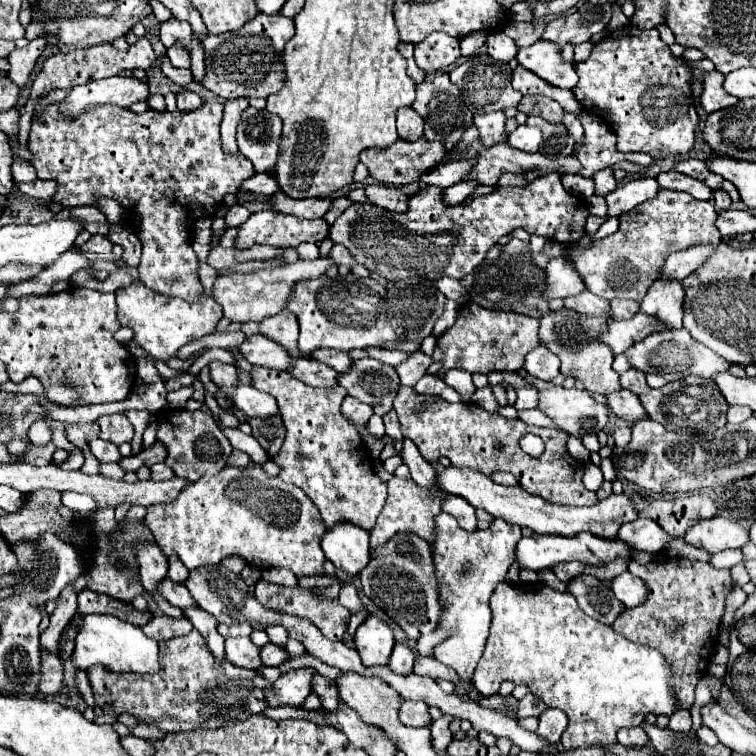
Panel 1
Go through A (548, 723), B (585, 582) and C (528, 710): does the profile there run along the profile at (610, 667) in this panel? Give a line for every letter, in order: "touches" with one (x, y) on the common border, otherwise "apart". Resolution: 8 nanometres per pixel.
A: touches (566, 717)
B: touches (585, 612)
C: touches (539, 698)

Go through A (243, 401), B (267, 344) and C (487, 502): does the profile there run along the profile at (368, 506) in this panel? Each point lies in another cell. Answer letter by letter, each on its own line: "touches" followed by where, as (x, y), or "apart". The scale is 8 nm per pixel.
A: touches (266, 392)
B: touches (271, 368)
C: apart

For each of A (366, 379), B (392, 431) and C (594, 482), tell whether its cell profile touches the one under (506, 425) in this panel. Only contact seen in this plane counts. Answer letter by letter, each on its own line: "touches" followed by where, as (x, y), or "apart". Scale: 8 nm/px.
A: touches (395, 397)
B: touches (399, 423)
C: touches (582, 482)

